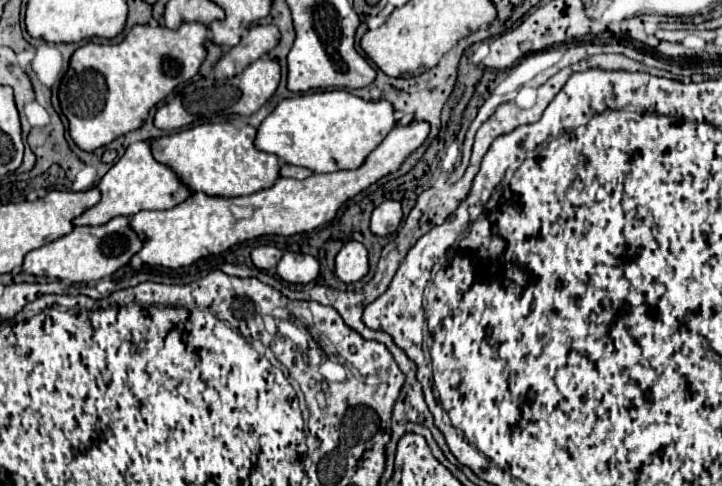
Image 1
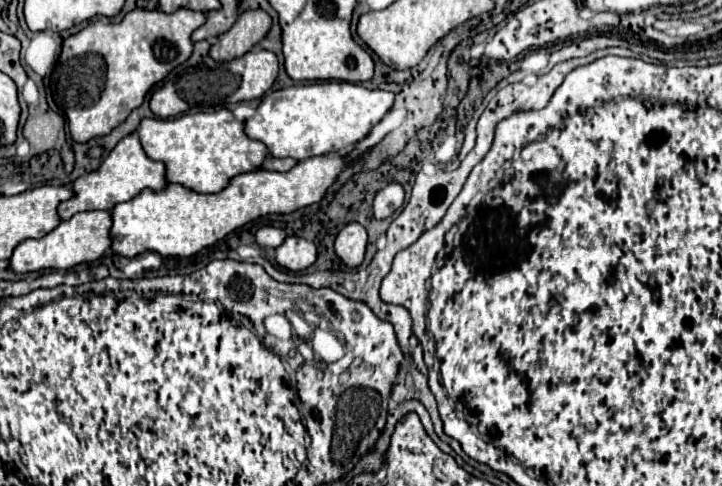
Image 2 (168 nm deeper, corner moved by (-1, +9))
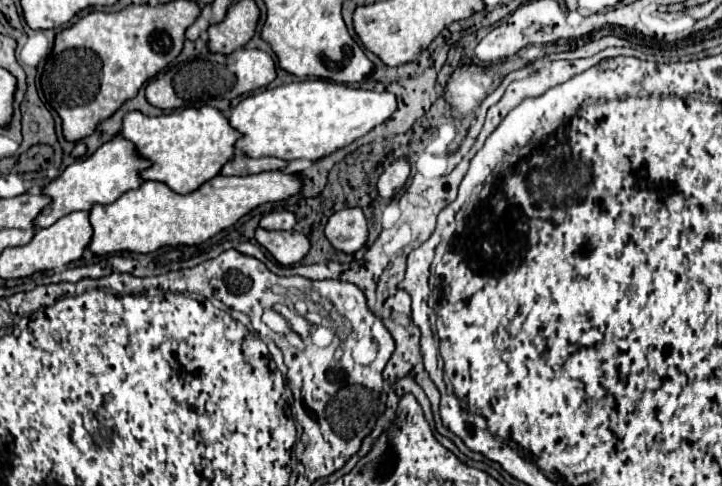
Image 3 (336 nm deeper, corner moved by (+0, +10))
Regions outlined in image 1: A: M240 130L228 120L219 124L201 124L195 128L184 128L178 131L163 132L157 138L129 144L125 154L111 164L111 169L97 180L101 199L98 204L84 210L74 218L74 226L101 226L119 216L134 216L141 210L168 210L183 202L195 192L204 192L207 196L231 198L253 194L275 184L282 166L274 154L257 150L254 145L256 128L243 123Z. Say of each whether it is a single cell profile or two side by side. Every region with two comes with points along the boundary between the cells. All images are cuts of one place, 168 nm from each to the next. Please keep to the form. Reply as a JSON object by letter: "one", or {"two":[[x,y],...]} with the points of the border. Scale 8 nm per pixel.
{"A":{"two":[[149,142],[150,153],[160,163],[166,165],[191,193]]}}

